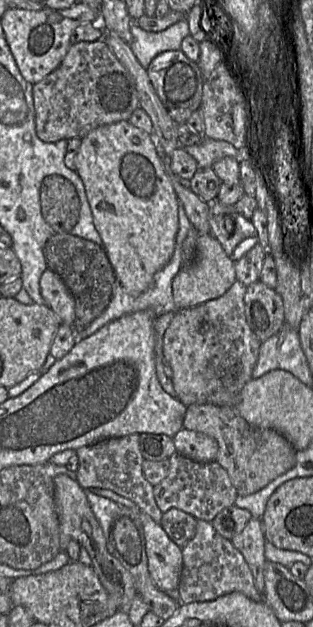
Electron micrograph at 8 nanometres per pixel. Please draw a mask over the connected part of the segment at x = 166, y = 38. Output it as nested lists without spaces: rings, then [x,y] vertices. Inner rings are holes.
[[[132,19],[130,31],[132,34],[130,48],[144,69],[158,54],[180,50],[182,40],[190,33],[186,19],[160,32],[145,31]]]

